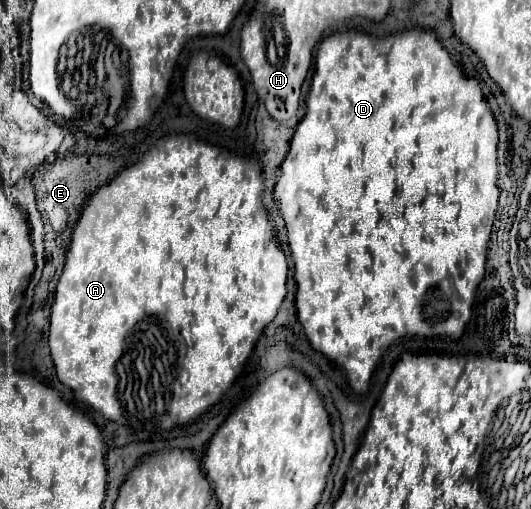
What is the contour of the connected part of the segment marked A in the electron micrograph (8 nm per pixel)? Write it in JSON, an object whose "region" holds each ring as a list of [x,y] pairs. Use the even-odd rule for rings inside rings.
{"region":[[[173,134],[157,140],[139,162],[127,166],[113,180],[93,192],[81,210],[79,222],[73,228],[71,244],[65,256],[65,268],[55,288],[55,300],[49,318],[49,350],[57,376],[65,386],[77,392],[77,398],[81,402],[99,410],[105,418],[125,424],[133,430],[169,430],[173,426],[189,424],[223,396],[223,392],[241,372],[265,326],[277,316],[279,306],[287,294],[287,260],[267,218],[267,210],[263,206],[263,190],[265,178],[255,156],[249,158],[243,154],[223,152],[217,146],[195,140],[191,136]]]}

